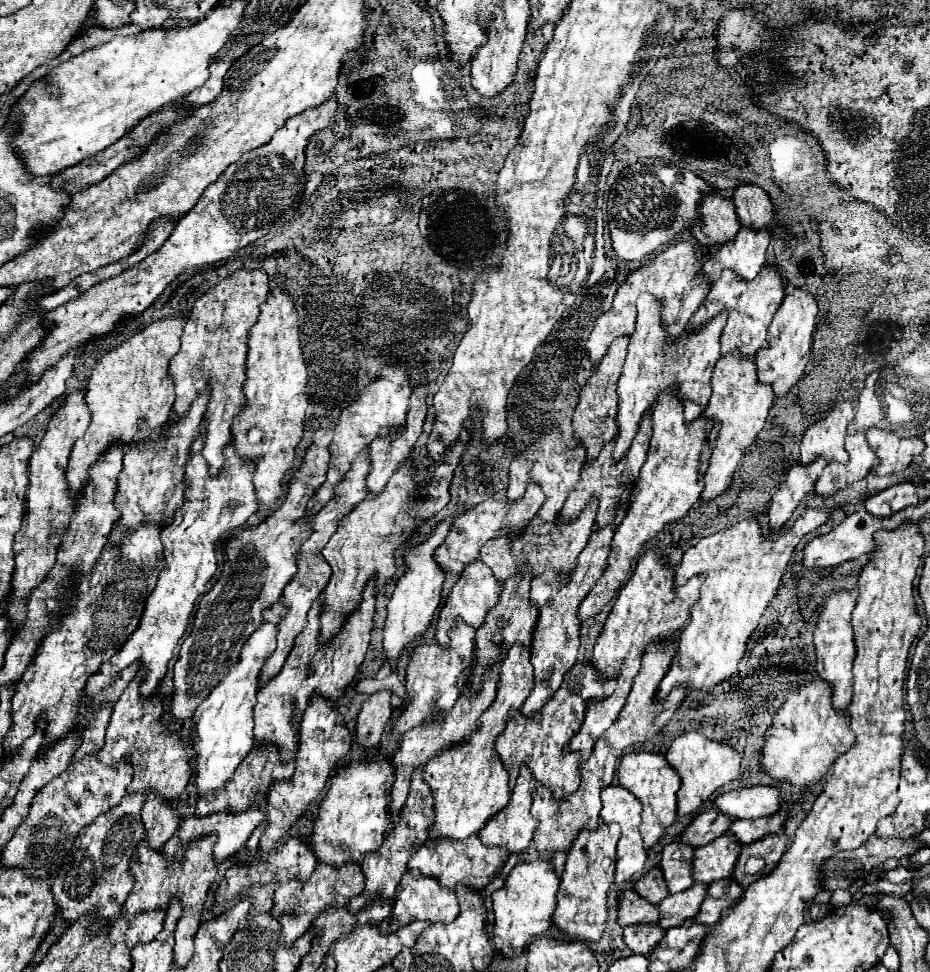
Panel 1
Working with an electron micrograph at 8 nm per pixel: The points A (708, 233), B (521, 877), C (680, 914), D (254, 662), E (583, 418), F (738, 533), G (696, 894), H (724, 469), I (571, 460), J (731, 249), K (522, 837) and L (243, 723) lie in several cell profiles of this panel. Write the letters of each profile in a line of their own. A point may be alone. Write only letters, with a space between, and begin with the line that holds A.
A
B
C G
D L
E
F
H
I
J
K

